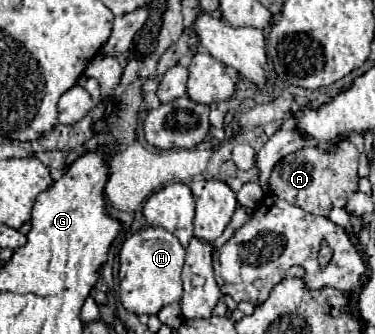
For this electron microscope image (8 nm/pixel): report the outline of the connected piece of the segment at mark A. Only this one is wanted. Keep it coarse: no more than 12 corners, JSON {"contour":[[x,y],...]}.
{"contour":[[305,146],[275,164],[269,192],[323,216],[357,190],[359,150]]}

